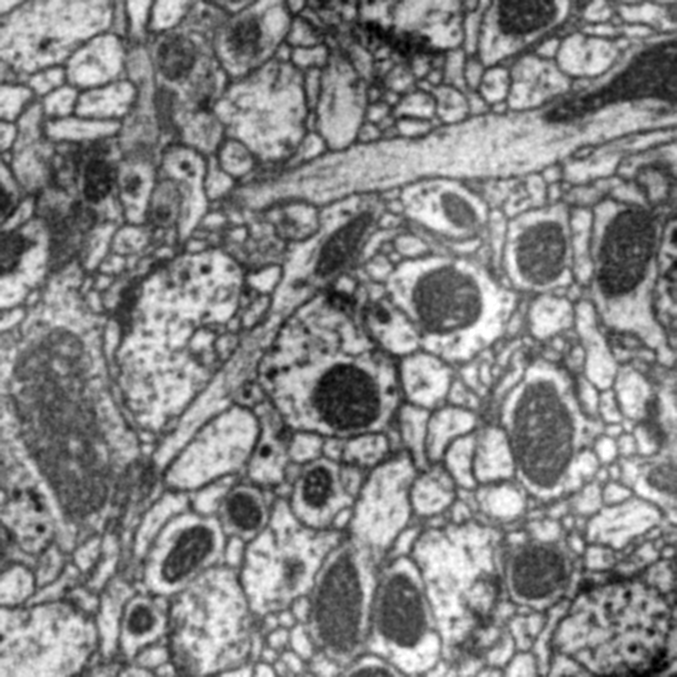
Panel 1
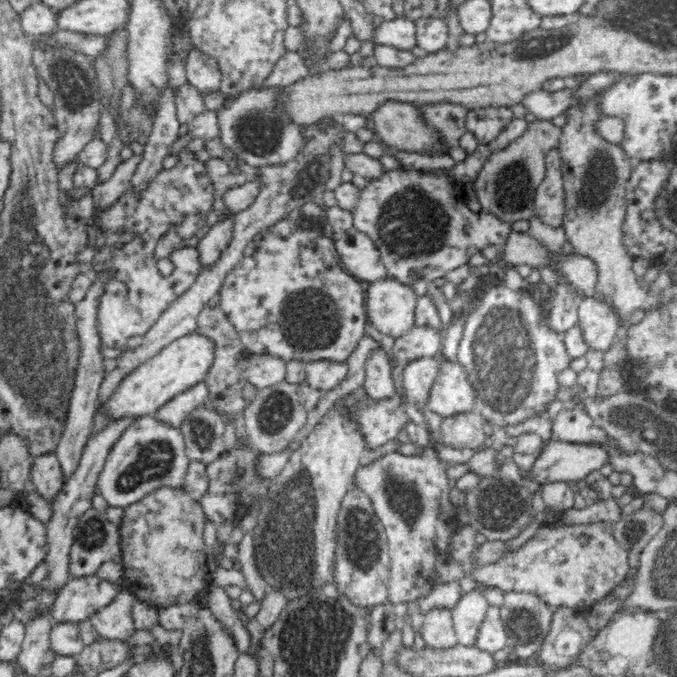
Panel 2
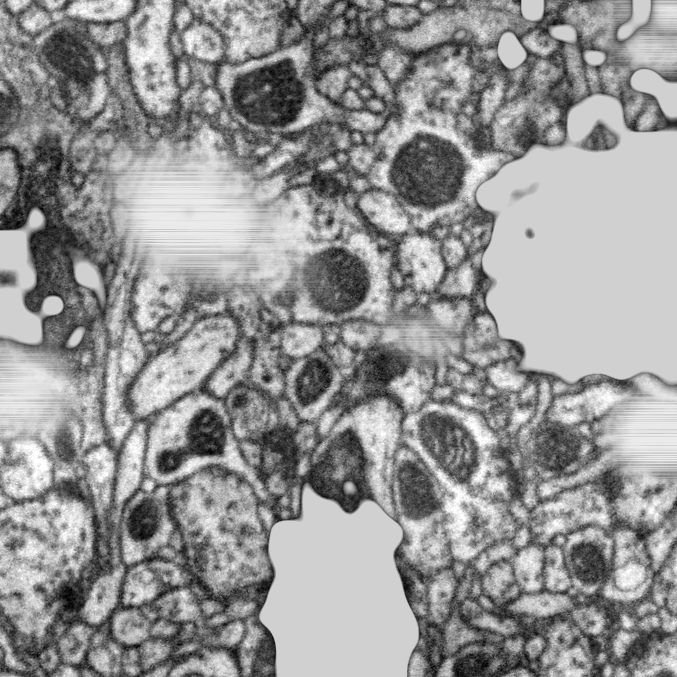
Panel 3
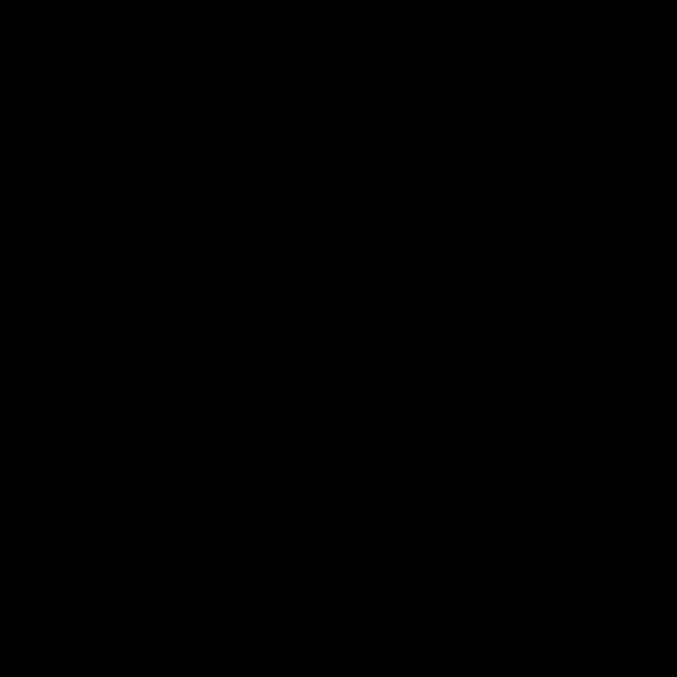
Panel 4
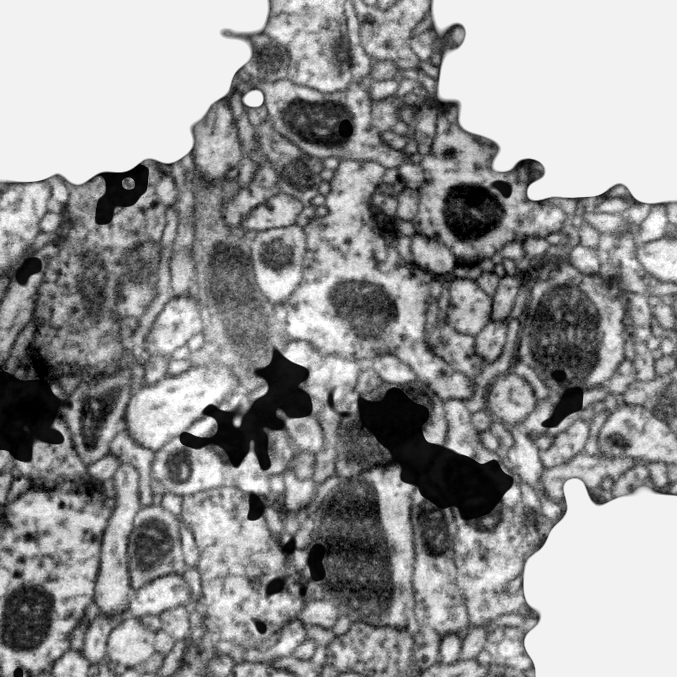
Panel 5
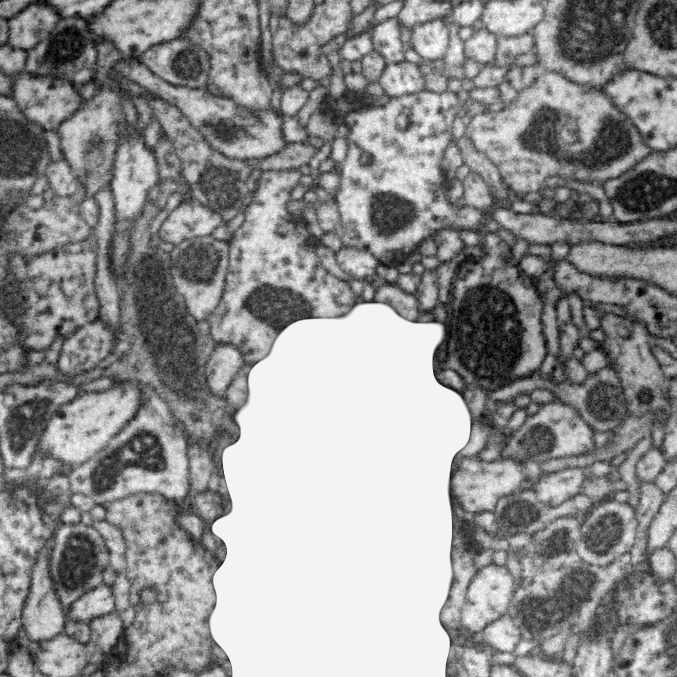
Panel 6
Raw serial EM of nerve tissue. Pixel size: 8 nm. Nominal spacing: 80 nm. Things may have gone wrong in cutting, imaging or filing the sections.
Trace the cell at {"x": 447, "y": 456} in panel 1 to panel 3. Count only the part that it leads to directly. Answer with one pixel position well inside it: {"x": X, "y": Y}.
{"x": 454, "y": 316}

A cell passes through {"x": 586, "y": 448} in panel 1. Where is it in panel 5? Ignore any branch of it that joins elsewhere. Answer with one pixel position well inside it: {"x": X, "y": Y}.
{"x": 574, "y": 337}

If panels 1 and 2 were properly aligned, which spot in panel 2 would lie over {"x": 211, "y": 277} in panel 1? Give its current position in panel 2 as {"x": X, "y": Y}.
{"x": 179, "y": 195}

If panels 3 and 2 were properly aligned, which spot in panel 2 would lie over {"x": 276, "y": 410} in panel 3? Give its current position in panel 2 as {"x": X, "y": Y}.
{"x": 234, "y": 439}

